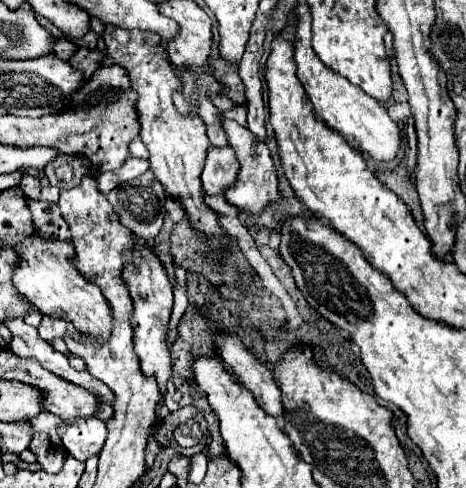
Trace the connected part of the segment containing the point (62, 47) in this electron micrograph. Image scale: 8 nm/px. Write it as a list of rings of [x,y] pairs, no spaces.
[[[68,40],[54,42],[54,54],[60,56],[60,58],[64,58],[64,60],[68,60],[74,54],[74,50],[76,50],[76,46],[72,42],[68,42]]]

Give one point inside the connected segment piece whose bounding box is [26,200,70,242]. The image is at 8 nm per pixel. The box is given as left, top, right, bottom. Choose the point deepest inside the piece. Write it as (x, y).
(47, 218)

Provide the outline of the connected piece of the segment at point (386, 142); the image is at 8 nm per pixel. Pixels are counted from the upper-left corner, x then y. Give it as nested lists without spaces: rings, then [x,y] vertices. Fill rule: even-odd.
[[[298,6],[296,8],[296,18],[298,18],[298,32],[294,40],[294,60],[298,64],[298,78],[316,110],[316,114],[336,132],[342,136],[350,136],[358,142],[362,152],[366,152],[372,160],[376,162],[390,162],[394,160],[398,148],[400,148],[400,126],[388,116],[386,108],[380,102],[374,102],[374,98],[362,94],[358,86],[346,82],[340,74],[332,74],[330,68],[326,68],[320,58],[316,58],[312,50],[312,36],[310,36],[310,8],[308,6]]]

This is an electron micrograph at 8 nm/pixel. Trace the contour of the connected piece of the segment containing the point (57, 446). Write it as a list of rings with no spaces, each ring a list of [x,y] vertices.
[[[42,410],[38,418],[32,418],[30,424],[34,426],[34,438],[30,442],[30,452],[36,454],[38,464],[46,472],[58,472],[62,468],[62,460],[66,454],[66,448],[62,446],[62,440],[56,432],[56,428],[62,424],[62,418]]]

